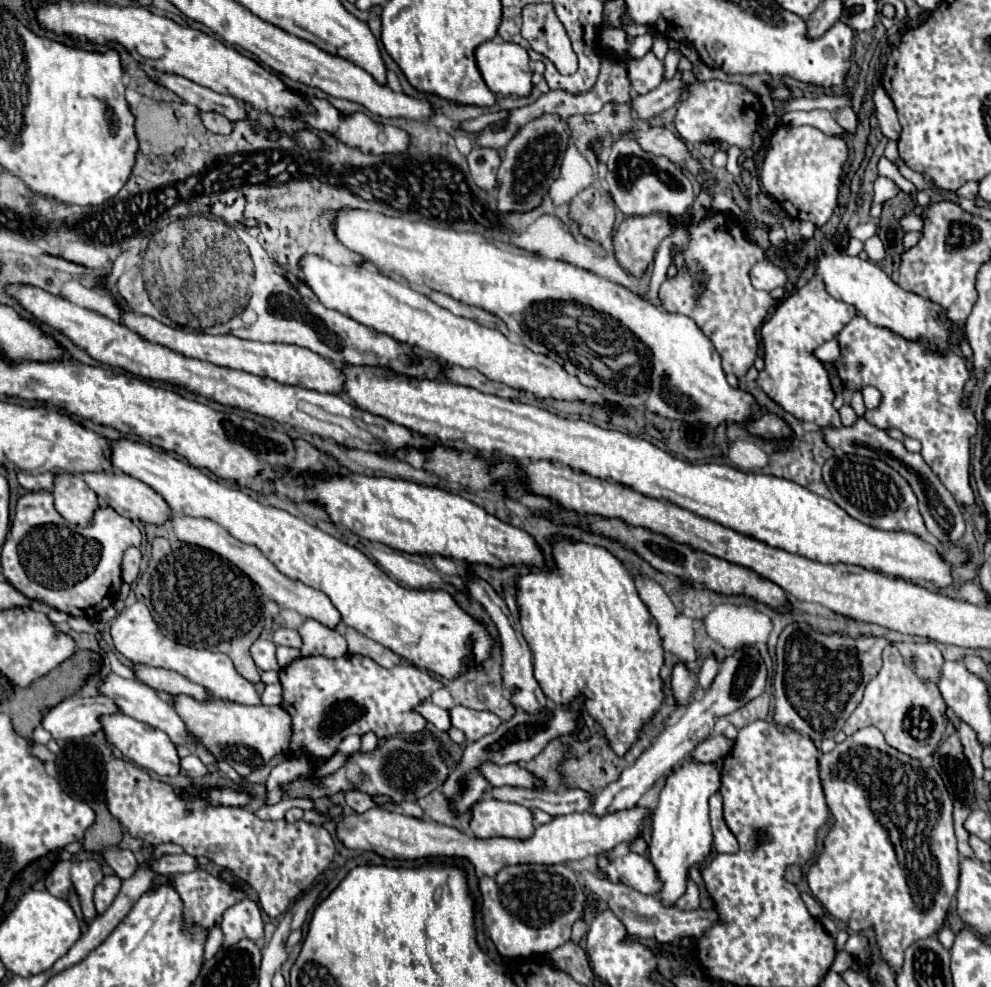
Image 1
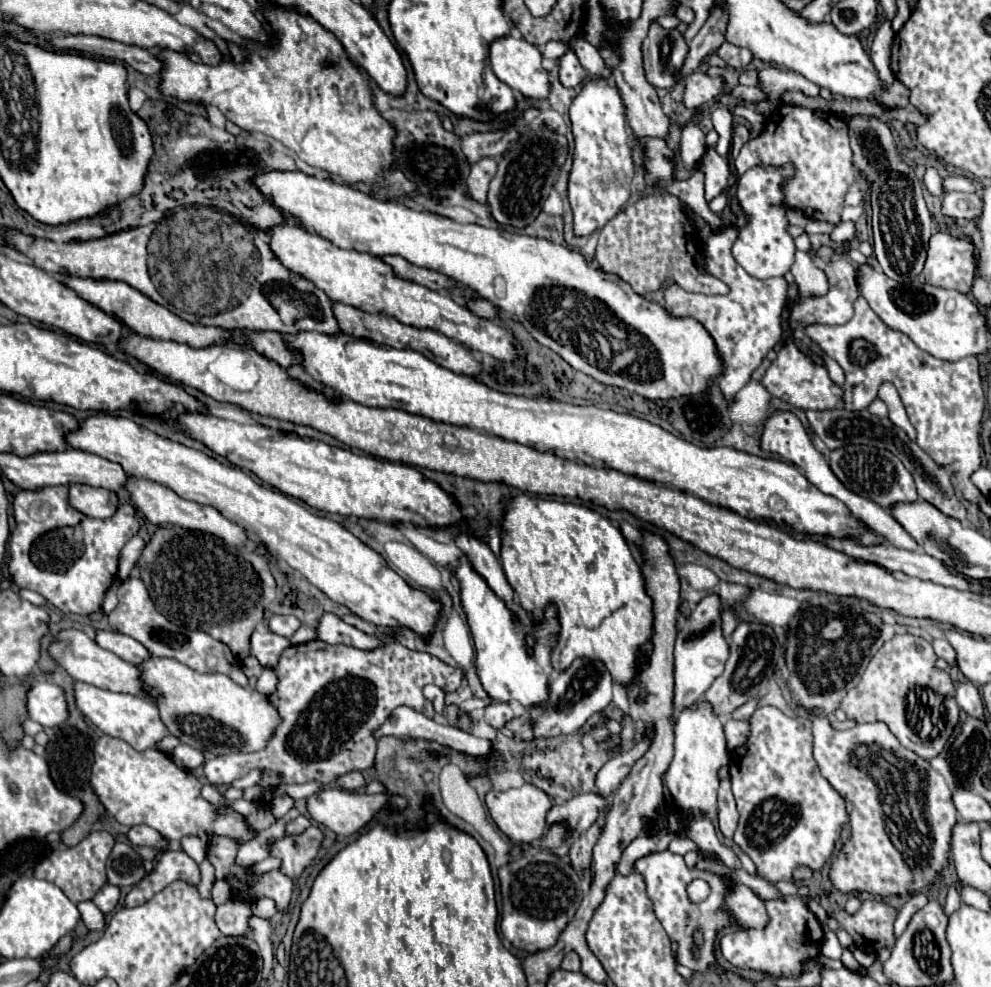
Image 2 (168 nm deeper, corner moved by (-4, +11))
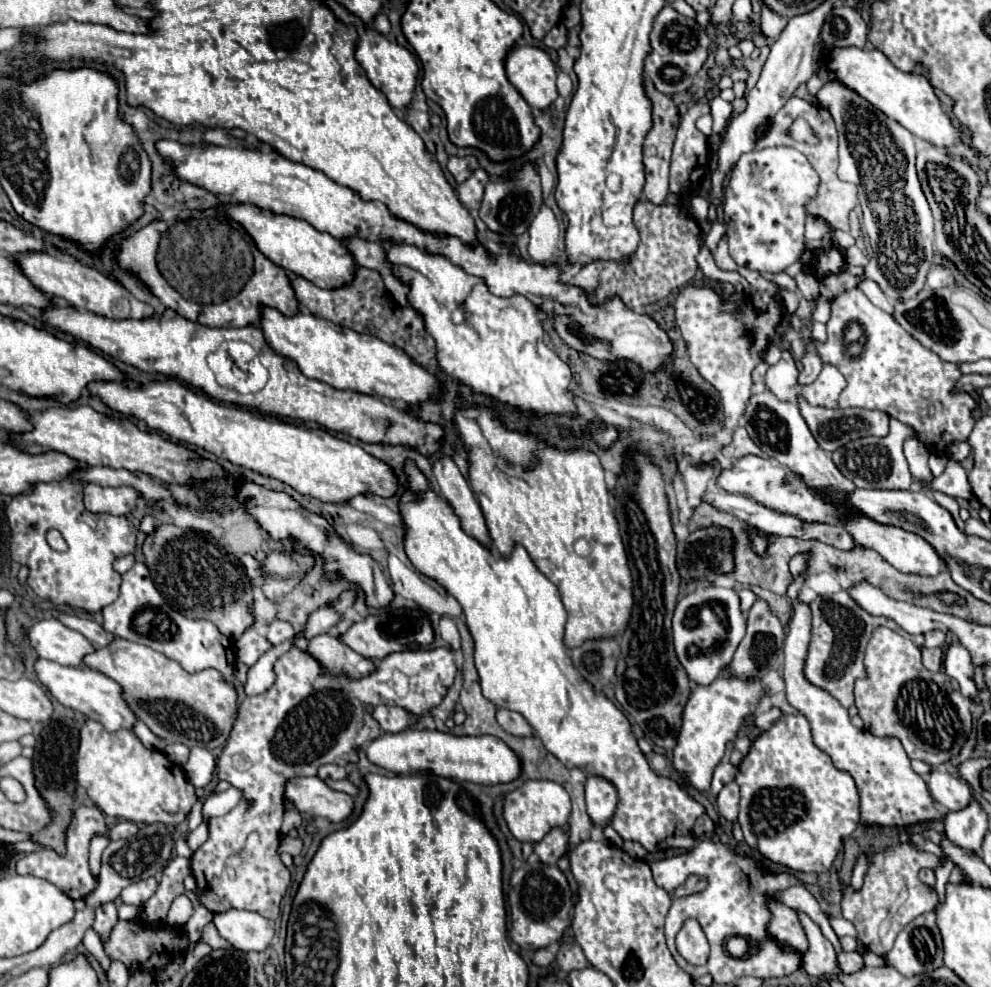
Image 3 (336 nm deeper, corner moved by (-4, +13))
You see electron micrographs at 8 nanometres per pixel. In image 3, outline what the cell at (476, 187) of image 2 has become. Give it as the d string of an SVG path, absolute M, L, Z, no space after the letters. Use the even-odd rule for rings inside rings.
M476 169L470 179L466 179L462 185L458 185L458 199L468 207L468 209L478 209L482 195L484 195L484 187L490 181L488 173L484 169Z

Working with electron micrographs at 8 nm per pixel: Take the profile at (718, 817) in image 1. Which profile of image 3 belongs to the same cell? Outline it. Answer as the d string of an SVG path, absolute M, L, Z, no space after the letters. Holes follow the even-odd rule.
M736 781L728 783L722 787L722 791L718 793L718 813L726 819L726 821L734 821L738 817L738 803L740 803L740 787Z

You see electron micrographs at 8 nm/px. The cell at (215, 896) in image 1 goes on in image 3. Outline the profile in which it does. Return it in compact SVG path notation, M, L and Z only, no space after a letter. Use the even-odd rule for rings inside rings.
M148 877L144 881L138 881L138 883L132 883L128 885L124 891L122 891L122 901L128 903L128 905L138 905L142 907L142 903L146 903L156 891L156 879L154 877Z

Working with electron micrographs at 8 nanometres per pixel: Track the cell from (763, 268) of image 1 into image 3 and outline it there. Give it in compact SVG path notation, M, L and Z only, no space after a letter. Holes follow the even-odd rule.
M770 147L740 155L724 191L724 223L736 265L754 271L784 271L804 251L806 205L816 197L820 177L806 155L792 147Z

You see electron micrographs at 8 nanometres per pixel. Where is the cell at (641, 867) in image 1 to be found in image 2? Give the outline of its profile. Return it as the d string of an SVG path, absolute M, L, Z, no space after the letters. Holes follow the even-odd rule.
M668 849L636 859L634 871L644 877L646 893L648 893L648 897L654 903L654 913L660 919L660 923L664 925L668 937L678 943L678 961L682 965L686 965L688 969L692 969L692 971L704 971L714 961L712 947L714 947L716 931L720 931L722 927L732 925L732 915L720 911L720 905L724 903L724 897L728 893L726 881L722 877L718 877L718 875L712 875L712 873L706 873L706 871L698 871L696 867L688 869L684 859L682 859L682 855L676 855L676 853L668 851ZM694 879L704 879L710 885L708 899L704 899L700 903L690 901L688 891L686 891L688 885ZM698 931L704 935L702 947L698 947L696 941L694 941L694 935Z

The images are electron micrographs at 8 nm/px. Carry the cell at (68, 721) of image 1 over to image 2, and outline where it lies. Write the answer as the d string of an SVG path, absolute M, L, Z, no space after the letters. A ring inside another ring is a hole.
M46 679L32 681L28 693L28 715L44 727L62 725L70 715L64 689Z

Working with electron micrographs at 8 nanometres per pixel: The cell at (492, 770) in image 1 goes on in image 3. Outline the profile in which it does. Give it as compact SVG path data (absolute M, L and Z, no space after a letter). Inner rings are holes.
M378 705L378 707L374 707L372 717L380 723L380 729L388 731L388 733L398 733L398 731L404 731L406 727L412 725L410 713L404 711L402 707Z

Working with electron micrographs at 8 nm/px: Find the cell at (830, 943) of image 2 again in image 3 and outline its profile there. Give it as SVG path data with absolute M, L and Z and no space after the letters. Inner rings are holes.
M896 843L872 857L872 865L866 871L860 891L854 891L850 885L842 887L842 915L856 927L858 939L868 951L886 957L896 935L912 919L936 907L936 891L918 879L918 871L924 865L938 865L938 857L932 853L920 853L910 843Z

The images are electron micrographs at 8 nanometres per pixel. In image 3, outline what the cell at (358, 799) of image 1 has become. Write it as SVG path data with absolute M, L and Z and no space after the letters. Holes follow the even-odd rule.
M322 765L318 769L318 777L320 779L326 779L326 777L330 777L330 779L344 779L346 777L346 769L340 767L340 765Z

